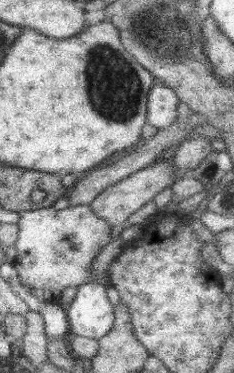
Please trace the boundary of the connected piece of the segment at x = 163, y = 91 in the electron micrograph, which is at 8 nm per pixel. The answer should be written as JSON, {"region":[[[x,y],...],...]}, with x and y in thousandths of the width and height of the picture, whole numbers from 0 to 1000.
{"region":[[[662,217],[632,252],[624,327],[671,346],[722,343],[756,322],[765,276],[735,236]]]}

